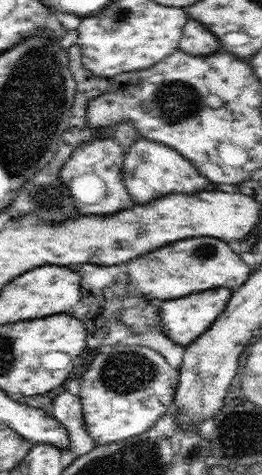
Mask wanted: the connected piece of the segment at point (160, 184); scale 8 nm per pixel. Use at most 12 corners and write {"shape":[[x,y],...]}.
{"shape":[[138,138],[124,159],[138,204],[210,184],[190,159]]}

